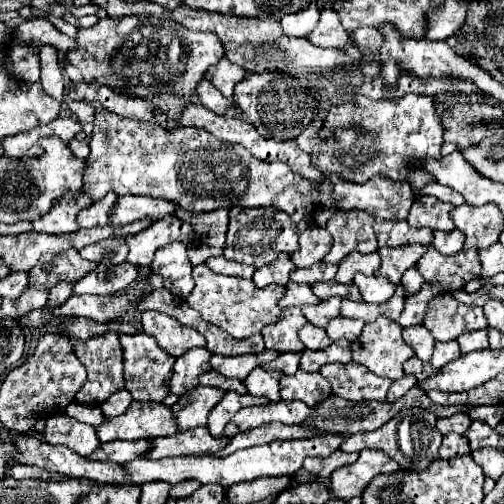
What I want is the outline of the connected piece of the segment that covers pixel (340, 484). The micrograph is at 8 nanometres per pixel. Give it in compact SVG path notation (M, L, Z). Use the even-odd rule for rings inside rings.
M363 450L359 460L331 474L331 492L335 498L351 500L361 496L369 482L379 474L403 472L403 468L381 450Z

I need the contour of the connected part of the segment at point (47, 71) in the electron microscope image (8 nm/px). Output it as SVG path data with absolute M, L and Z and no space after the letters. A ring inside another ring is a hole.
M27 42L33 46L39 46L39 60L41 60L41 86L43 90L53 96L57 102L65 100L65 80L63 72L59 68L57 48L51 44L39 44L39 42Z

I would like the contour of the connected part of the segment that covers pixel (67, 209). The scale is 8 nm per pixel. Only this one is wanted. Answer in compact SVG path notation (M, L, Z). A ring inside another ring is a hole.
M85 190L79 192L81 194L67 192L61 200L57 200L47 214L43 214L39 220L33 222L33 230L45 234L63 234L63 232L79 230L77 214L93 204L91 196Z

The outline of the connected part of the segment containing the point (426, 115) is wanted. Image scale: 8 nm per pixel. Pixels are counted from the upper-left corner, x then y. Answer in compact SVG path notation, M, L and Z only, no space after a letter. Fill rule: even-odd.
M407 94L397 100L371 100L365 96L355 96L351 102L341 104L341 106L331 106L329 114L325 116L325 126L319 132L323 134L323 146L319 150L311 152L311 162L323 170L323 174L339 174L341 178L347 178L349 182L365 182L369 176L375 174L387 174L389 178L395 180L405 180L411 182L411 188L421 188L431 182L423 170L415 170L415 174L403 174L403 166L407 166L407 160L413 162L423 162L425 160L425 150L429 144L439 144L443 142L443 130L439 124L439 114L435 110L433 96L417 96L417 94Z

